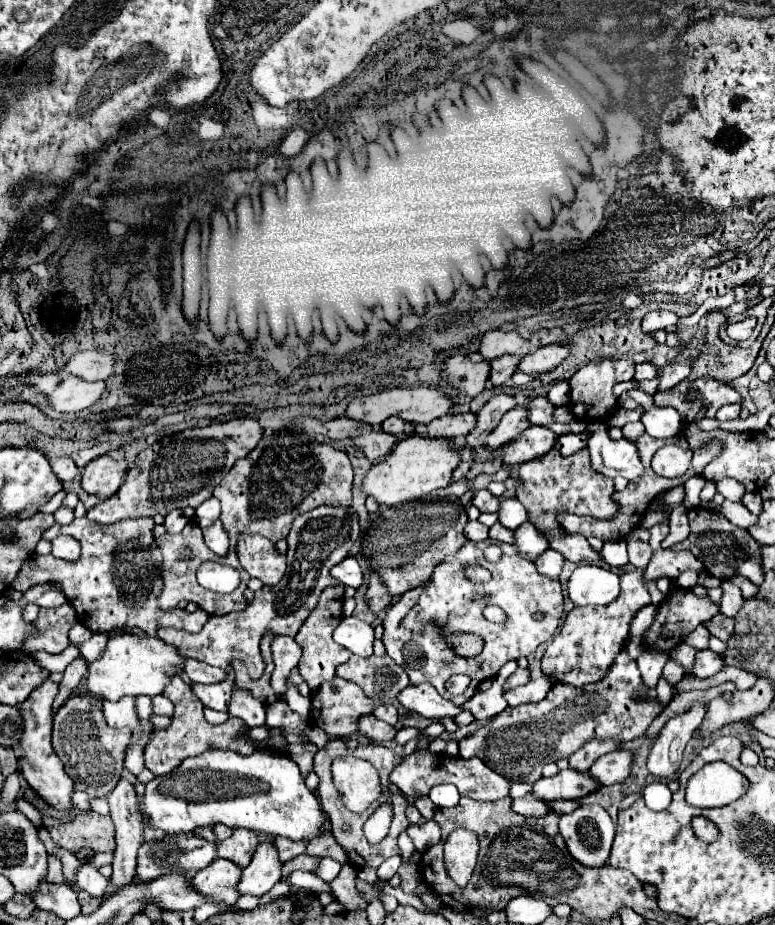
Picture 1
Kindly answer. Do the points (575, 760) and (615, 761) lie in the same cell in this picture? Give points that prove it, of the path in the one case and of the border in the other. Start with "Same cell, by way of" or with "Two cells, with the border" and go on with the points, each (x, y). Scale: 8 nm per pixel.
Two cells, with the border (588, 773), (590, 771), (590, 768), (594, 765), (594, 762), (596, 762), (596, 760), (598, 760), (600, 756), (621, 749)

